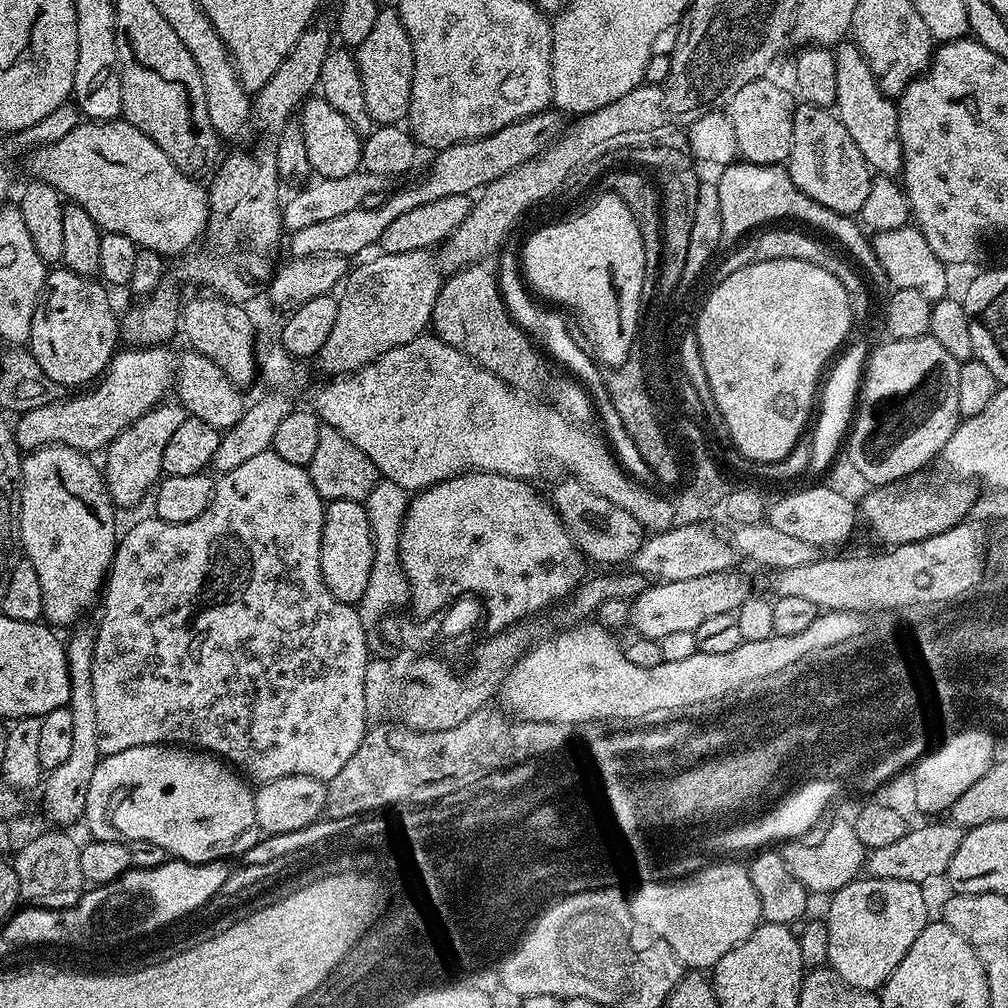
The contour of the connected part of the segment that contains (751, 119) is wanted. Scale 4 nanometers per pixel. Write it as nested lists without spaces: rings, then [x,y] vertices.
[[[768,79],[746,82],[746,86],[742,86],[734,98],[730,98],[726,115],[730,126],[734,126],[736,151],[747,163],[783,165],[794,138],[794,114],[798,100],[791,91],[788,93],[782,85]]]

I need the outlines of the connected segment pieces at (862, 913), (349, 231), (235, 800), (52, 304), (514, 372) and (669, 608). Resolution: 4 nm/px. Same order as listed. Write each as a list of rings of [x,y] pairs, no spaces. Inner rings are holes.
[[[857,878],[831,893],[829,900],[832,901],[828,904],[828,916],[826,915],[830,934],[828,964],[832,971],[839,974],[842,982],[867,992],[884,987],[898,962],[906,958],[906,950],[914,946],[914,938],[918,938],[918,934],[922,934],[922,930],[930,922],[928,904],[924,901],[924,890],[921,885],[914,882]]]
[[[545,110],[538,113],[537,116],[528,116],[524,120],[506,126],[495,132],[493,136],[483,136],[477,140],[463,140],[461,144],[439,149],[433,155],[436,157],[433,158],[432,165],[428,168],[428,176],[420,176],[417,180],[410,181],[405,188],[400,188],[393,196],[389,195],[385,198],[382,206],[377,208],[359,207],[346,214],[338,214],[338,218],[329,218],[327,222],[314,222],[314,226],[306,226],[303,230],[291,233],[290,239],[292,241],[289,244],[287,241],[286,248],[289,248],[289,253],[292,256],[342,256],[352,258],[355,252],[360,252],[363,248],[370,247],[371,244],[372,247],[379,245],[382,230],[386,230],[386,226],[390,226],[390,222],[394,222],[394,218],[398,218],[399,215],[406,214],[407,211],[414,210],[417,206],[424,206],[426,202],[436,202],[438,198],[468,196],[475,193],[477,190],[483,189],[485,184],[494,182],[498,178],[502,178],[502,174],[514,170],[514,166],[522,166],[522,162],[526,162],[538,155],[539,152],[547,150],[562,135],[560,119],[562,119],[562,116],[559,111]]]
[[[143,744],[130,750],[122,750],[122,754],[110,754],[103,757],[90,778],[90,790],[86,794],[86,810],[83,823],[88,824],[88,836],[93,840],[102,842],[118,842],[128,845],[135,840],[142,842],[155,842],[162,846],[162,850],[168,852],[169,857],[177,860],[185,860],[190,863],[210,863],[211,860],[227,861],[230,856],[243,857],[252,846],[262,839],[262,831],[255,820],[253,789],[223,759],[217,758],[203,750],[197,750],[191,746],[173,746],[170,744]]]
[[[63,266],[53,267],[47,273],[34,306],[26,344],[34,358],[38,358],[38,366],[54,382],[71,386],[95,381],[111,365],[118,351],[118,312],[116,316],[107,291],[99,279],[80,276]]]
[[[481,262],[460,268],[441,283],[430,328],[439,340],[454,346],[454,350],[520,390],[523,384],[539,382],[541,353],[534,347],[528,333],[512,321],[500,296],[497,273],[488,266]]]
[[[736,570],[706,574],[705,577],[688,578],[686,581],[663,581],[649,586],[630,604],[630,624],[636,627],[636,636],[645,636],[660,641],[666,634],[682,630],[695,632],[706,618],[714,614],[735,612],[750,595],[748,580]]]

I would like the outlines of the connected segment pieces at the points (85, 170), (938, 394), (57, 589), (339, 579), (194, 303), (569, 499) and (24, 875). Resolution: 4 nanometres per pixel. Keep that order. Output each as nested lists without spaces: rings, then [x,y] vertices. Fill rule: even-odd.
[[[123,118],[88,120],[76,125],[70,134],[62,134],[53,144],[31,149],[28,156],[28,176],[41,180],[60,193],[65,201],[82,206],[104,232],[122,234],[134,242],[137,249],[149,248],[165,258],[179,257],[201,239],[208,224],[208,193],[199,179],[185,174],[158,150],[158,146],[142,130]]]
[[[930,335],[905,340],[889,339],[887,343],[871,349],[864,369],[858,407],[846,440],[846,454],[848,450],[857,474],[869,480],[872,486],[892,486],[920,474],[918,472],[935,456],[937,459],[943,453],[946,442],[950,442],[962,419],[958,410],[958,370],[961,361],[955,360]]]
[[[48,444],[45,448],[37,448],[36,451],[27,453],[23,457],[20,466],[20,548],[23,555],[34,566],[34,571],[38,574],[38,582],[42,585],[42,606],[44,607],[43,619],[49,625],[72,624],[75,625],[80,615],[91,606],[97,603],[98,593],[103,589],[106,583],[108,570],[112,566],[112,555],[116,553],[118,543],[118,531],[116,532],[116,516],[114,505],[108,497],[108,487],[104,484],[104,478],[99,467],[91,464],[89,457],[83,452],[67,448],[61,444]]]
[[[334,500],[325,507],[320,535],[322,578],[338,602],[356,606],[362,598],[374,563],[374,542],[366,510],[359,500]]]
[[[196,294],[182,304],[182,336],[188,339],[187,347],[202,354],[230,378],[237,388],[244,390],[255,376],[258,376],[258,348],[256,332],[248,317],[247,307],[233,300],[221,300],[216,294]]]
[[[564,478],[557,484],[560,485],[550,492],[550,499],[560,516],[560,521],[567,526],[568,533],[572,535],[576,547],[591,563],[593,560],[596,564],[627,565],[638,554],[646,539],[646,529],[638,522],[638,518],[626,514],[622,506],[614,506],[614,502],[594,494],[594,490],[574,479]]]
[[[48,830],[46,834],[42,834],[28,841],[20,850],[15,851],[15,858],[12,858],[12,865],[15,874],[18,877],[18,888],[21,901],[32,905],[33,907],[46,908],[50,910],[58,910],[62,908],[72,908],[77,904],[84,894],[86,881],[82,874],[82,868],[79,865],[80,847],[77,840],[68,836],[69,833],[60,830]]]

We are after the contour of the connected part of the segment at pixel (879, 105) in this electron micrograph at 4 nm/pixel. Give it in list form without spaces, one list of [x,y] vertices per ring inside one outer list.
[[[841,42],[835,45],[834,55],[838,70],[838,90],[834,105],[836,115],[840,117],[842,126],[846,126],[850,138],[854,138],[858,150],[862,150],[862,158],[866,158],[873,173],[899,177],[904,171],[904,159],[898,134],[897,105],[876,85],[874,74],[858,45]]]

